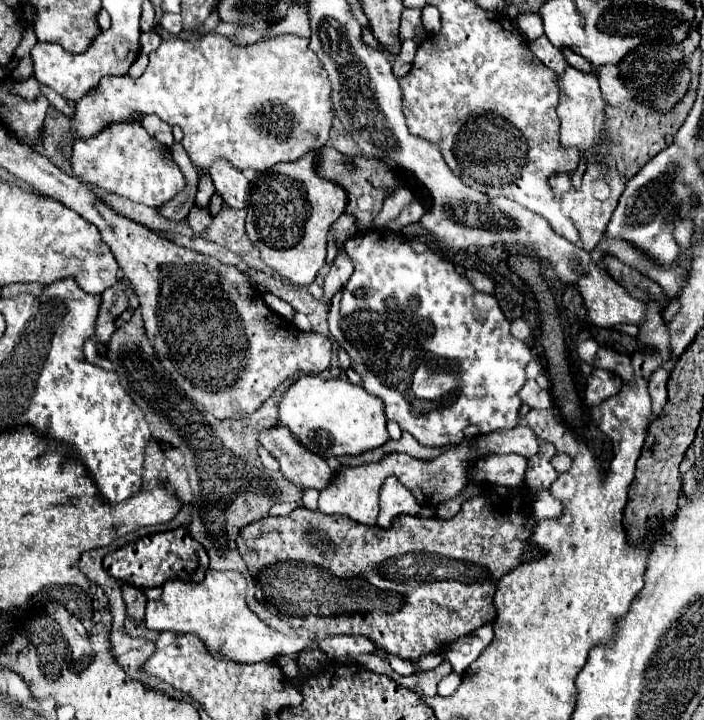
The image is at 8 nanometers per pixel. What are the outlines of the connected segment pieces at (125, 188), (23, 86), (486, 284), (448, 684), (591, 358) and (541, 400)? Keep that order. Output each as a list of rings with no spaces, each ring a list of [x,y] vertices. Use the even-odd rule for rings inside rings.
[[[137,121],[109,123],[93,137],[75,139],[71,165],[79,179],[149,207],[161,207],[185,189],[185,179],[173,161],[171,151],[151,137]]]
[[[7,77],[7,83],[11,85],[11,91],[19,97],[25,97],[25,99],[39,99],[41,97],[41,85],[35,77],[29,77],[27,81],[21,81],[21,83],[11,83]]]
[[[475,271],[475,277],[471,277],[469,281],[473,283],[473,287],[475,287],[477,291],[481,291],[481,293],[493,293],[493,283],[491,283],[483,273]]]
[[[449,673],[441,683],[439,683],[439,689],[437,689],[437,695],[441,697],[449,697],[455,693],[455,689],[459,687],[461,683],[461,677],[457,673]]]
[[[589,339],[589,341],[583,341],[577,345],[577,355],[581,357],[581,361],[585,361],[587,365],[595,365],[595,353],[597,353],[599,345],[595,343],[595,339]]]
[[[527,381],[521,391],[519,391],[519,397],[523,399],[525,405],[529,405],[531,409],[547,409],[551,407],[551,401],[549,401],[549,393],[539,389],[539,385],[535,381]]]

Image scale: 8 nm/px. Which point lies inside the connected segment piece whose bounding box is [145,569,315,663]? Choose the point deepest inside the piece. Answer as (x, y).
(215, 610)

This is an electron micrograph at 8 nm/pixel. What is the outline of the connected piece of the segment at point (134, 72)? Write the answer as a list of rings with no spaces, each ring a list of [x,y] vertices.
[[[141,53],[139,55],[139,59],[129,67],[129,77],[133,77],[133,79],[139,79],[141,75],[143,75],[143,71],[145,71],[145,67],[147,67],[147,55],[145,53]]]

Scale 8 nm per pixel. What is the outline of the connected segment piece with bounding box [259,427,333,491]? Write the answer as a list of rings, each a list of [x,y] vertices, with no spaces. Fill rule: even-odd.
[[[283,427],[267,429],[259,435],[261,445],[279,461],[281,473],[301,489],[325,489],[333,483],[333,471],[319,455],[311,455]]]

